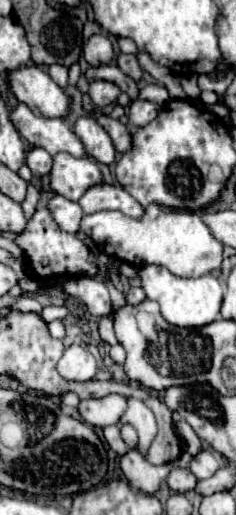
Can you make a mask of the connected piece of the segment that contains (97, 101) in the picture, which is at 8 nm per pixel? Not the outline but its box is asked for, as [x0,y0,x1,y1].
[88,80,120,108]

